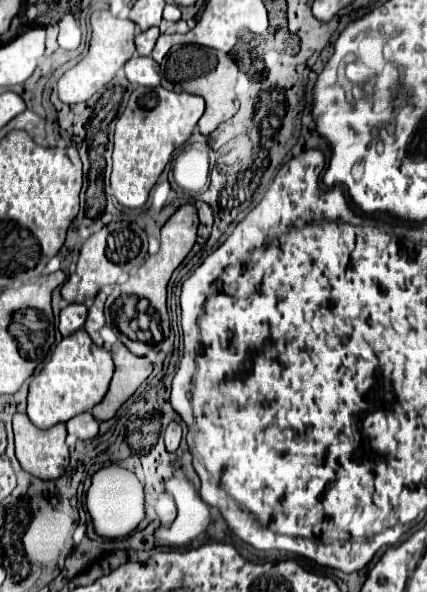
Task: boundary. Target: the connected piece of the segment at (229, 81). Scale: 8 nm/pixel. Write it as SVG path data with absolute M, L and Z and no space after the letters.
M183 44L173 46L173 50L163 60L163 80L161 86L175 92L187 92L187 94L199 94L205 98L205 114L199 120L199 130L203 136L209 136L221 122L229 120L237 110L239 102L235 96L235 80L237 80L237 64L231 60L229 54L203 48L197 44Z

